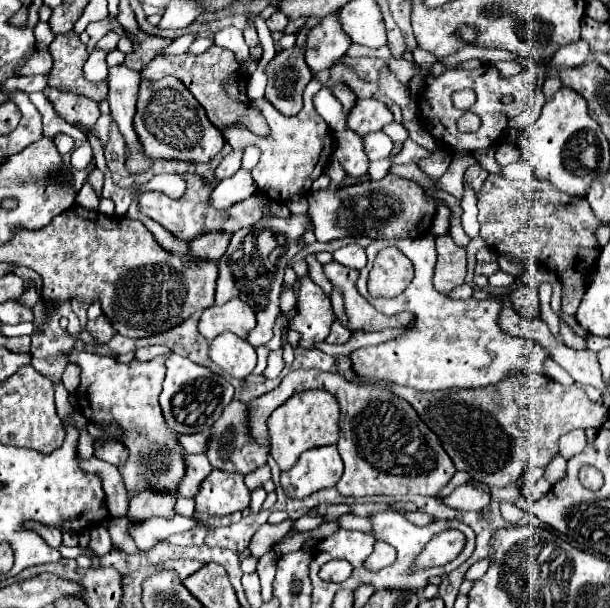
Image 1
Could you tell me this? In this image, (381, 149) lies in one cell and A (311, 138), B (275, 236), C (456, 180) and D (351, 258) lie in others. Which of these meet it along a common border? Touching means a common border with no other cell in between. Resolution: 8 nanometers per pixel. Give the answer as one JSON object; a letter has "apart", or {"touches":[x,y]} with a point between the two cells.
{"A":"apart","B":"apart","C":"apart","D":"apart"}

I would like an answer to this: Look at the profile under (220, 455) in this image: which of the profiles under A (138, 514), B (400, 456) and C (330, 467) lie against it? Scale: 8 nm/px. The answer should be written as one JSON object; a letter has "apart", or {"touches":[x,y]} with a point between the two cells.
{"A":"apart","B":{"touches":[251,435]},"C":"apart"}

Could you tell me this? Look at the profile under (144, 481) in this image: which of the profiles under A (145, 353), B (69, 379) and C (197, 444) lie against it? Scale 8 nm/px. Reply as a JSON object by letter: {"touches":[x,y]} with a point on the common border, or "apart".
{"A":{"touches":[149,360]},"B":{"touches":[79,375]},"C":{"touches":[180,444]}}

